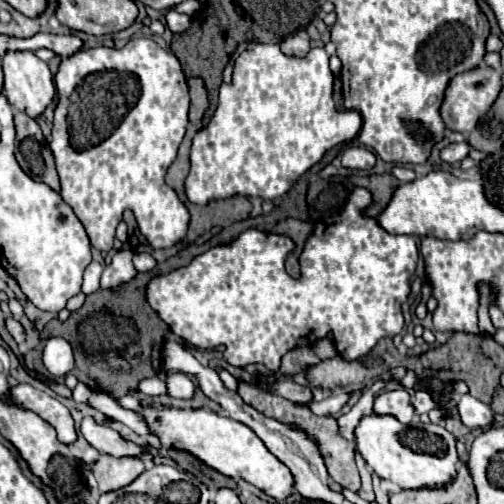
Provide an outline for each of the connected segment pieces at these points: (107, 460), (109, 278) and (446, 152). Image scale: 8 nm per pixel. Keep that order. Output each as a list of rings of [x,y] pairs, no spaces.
[[[100,455],[98,461],[92,465],[92,473],[98,481],[98,487],[104,493],[130,485],[144,469],[146,467],[140,457]]]
[[[118,251],[112,257],[112,263],[108,267],[104,267],[100,285],[102,285],[102,289],[116,289],[134,278],[135,272],[137,271],[133,265],[130,251]]]
[[[466,141],[464,143],[450,143],[440,151],[440,159],[444,163],[450,163],[450,165],[456,161],[462,161],[466,155],[468,155],[468,143]]]

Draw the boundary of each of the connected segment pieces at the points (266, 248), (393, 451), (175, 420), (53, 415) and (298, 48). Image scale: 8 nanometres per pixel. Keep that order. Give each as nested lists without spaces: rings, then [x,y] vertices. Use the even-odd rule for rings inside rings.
[[[356,189],[352,195],[350,195],[350,201],[348,201],[348,207],[342,211],[342,215],[336,219],[336,223],[332,225],[324,225],[324,223],[318,223],[312,237],[306,241],[306,247],[300,255],[300,271],[302,271],[302,277],[300,279],[292,279],[285,269],[286,256],[290,255],[290,251],[294,251],[294,241],[290,237],[278,235],[274,233],[267,233],[264,231],[258,231],[258,229],[248,229],[244,233],[240,233],[240,237],[236,237],[234,241],[230,243],[224,243],[224,245],[216,245],[212,249],[208,249],[206,253],[194,257],[186,267],[180,267],[176,271],[170,271],[166,275],[156,275],[150,279],[150,283],[146,285],[146,301],[148,305],[160,315],[160,319],[172,329],[172,333],[176,333],[178,337],[182,337],[186,343],[198,347],[198,349],[214,349],[218,345],[224,345],[224,353],[226,353],[226,361],[234,367],[246,367],[246,365],[264,365],[266,369],[270,371],[278,371],[280,369],[280,361],[282,357],[294,349],[294,347],[300,347],[300,345],[314,345],[318,339],[326,337],[332,333],[332,339],[336,343],[336,349],[338,353],[348,359],[348,361],[354,361],[354,359],[360,359],[364,357],[382,337],[394,337],[396,333],[402,331],[404,327],[404,317],[402,317],[402,309],[400,305],[406,301],[408,293],[410,293],[410,277],[414,275],[416,271],[416,261],[418,261],[418,247],[416,247],[416,241],[414,237],[410,235],[388,235],[374,219],[370,217],[364,217],[362,211],[364,207],[370,203],[370,195],[366,189]]]
[[[364,415],[354,429],[356,449],[364,457],[364,461],[374,469],[378,477],[382,477],[384,489],[399,492],[402,489],[418,489],[418,487],[442,487],[456,475],[456,439],[450,431],[440,425],[424,425],[418,423],[418,431],[410,425],[400,423],[392,415]]]
[[[140,405],[140,413],[152,431],[162,443],[164,449],[178,449],[186,451],[198,461],[206,463],[208,467],[216,469],[218,473],[232,477],[234,481],[248,481],[262,489],[266,495],[282,501],[286,499],[294,487],[292,487],[292,473],[288,467],[278,461],[266,445],[260,441],[260,437],[246,427],[240,421],[234,421],[230,417],[222,417],[210,409],[198,407],[198,409],[178,409],[168,405]]]
[[[18,383],[16,387],[12,387],[8,391],[6,403],[16,405],[20,409],[34,411],[36,415],[40,415],[46,423],[50,423],[56,429],[58,439],[62,443],[68,445],[68,443],[76,441],[76,429],[74,429],[70,411],[58,399],[46,395],[44,391],[32,387],[32,385],[26,385],[26,383]]]
[[[296,31],[294,35],[288,35],[282,43],[280,43],[282,51],[286,55],[294,55],[294,57],[304,57],[308,53],[308,35],[306,31]]]

